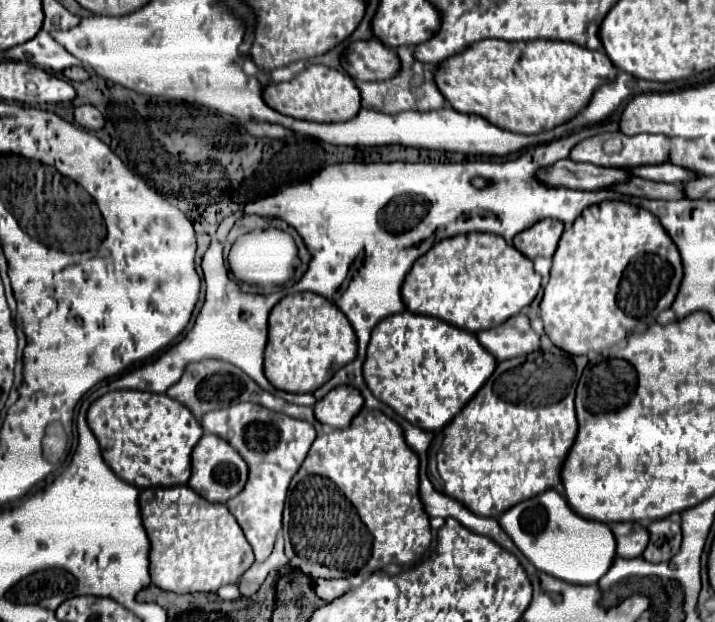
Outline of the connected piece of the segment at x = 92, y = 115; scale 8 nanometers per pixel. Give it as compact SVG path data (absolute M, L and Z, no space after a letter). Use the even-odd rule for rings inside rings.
M91 105L77 107L75 113L73 113L73 117L75 117L77 125L81 125L81 127L85 127L89 131L99 131L105 125L103 115L95 107L91 107Z

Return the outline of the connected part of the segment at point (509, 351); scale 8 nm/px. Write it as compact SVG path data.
M519 313L509 317L505 323L475 333L477 341L497 359L505 361L509 357L519 357L521 353L531 353L539 349L539 335L531 329L527 315Z

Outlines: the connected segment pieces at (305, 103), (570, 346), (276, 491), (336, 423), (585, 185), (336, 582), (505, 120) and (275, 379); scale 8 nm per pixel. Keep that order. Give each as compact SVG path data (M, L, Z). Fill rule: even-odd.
M309 65L301 73L297 73L291 81L285 83L271 83L263 89L263 101L289 117L307 119L317 123L333 123L333 121L347 121L353 119L361 109L361 95L355 87L353 79L337 69L325 65Z
M623 201L591 205L569 229L563 231L559 247L553 255L551 277L539 305L545 333L559 349L573 355L585 355L587 351L611 347L625 339L633 327L647 327L661 311L669 309L681 285L681 277L683 265L679 251L653 213Z
M235 403L231 407L205 413L201 419L201 427L205 433L215 433L229 441L237 453L245 459L249 465L249 481L245 489L227 501L229 511L241 525L247 541L251 543L257 561L263 563L253 563L237 581L239 583L257 583L261 585L269 571L281 569L287 563L287 557L283 553L283 539L277 539L277 533L281 531L281 513L283 513L283 503L287 497L289 483L301 463L307 457L307 451L311 443L315 441L315 429L307 421L297 421L293 417L285 417L285 413L275 413L271 409L265 409L255 403ZM277 539L277 543L275 543ZM275 545L275 549L273 549ZM267 559L267 561L265 561Z
M341 385L337 389L331 389L321 401L317 401L313 411L319 423L327 423L335 429L345 429L361 407L361 393L349 385Z
M561 159L537 173L537 179L547 187L565 187L579 191L607 189L615 183L627 181L629 173L617 167L597 167L589 163L575 163L571 159Z
M315 579L315 593L325 601L341 597L345 591L349 591L349 587L351 583L347 579Z
M485 39L437 65L435 85L447 103L461 113L477 113L487 121L493 121L493 125L501 125L501 129L509 129L513 133L541 133L545 129L553 129L553 125L561 125L561 121L569 121L569 117L579 113L585 101L593 97L593 89L597 89L597 85L605 85L605 81L613 81L615 75L617 69L603 51L589 51L567 41Z
M311 291L283 297L269 313L269 341L263 373L275 389L289 393L313 393L333 377L337 369L357 355L357 337L347 317L321 295Z

